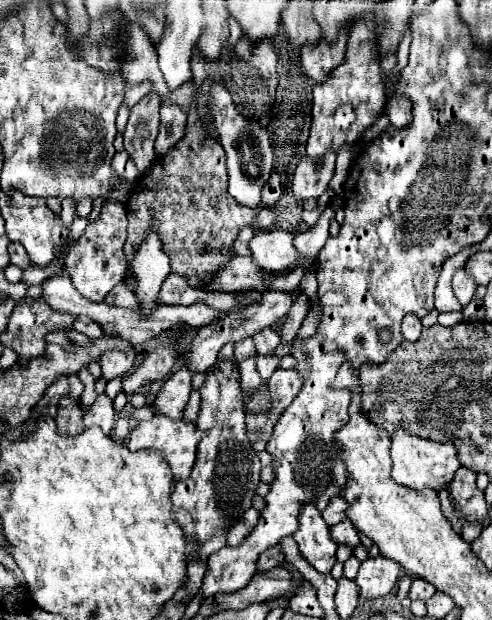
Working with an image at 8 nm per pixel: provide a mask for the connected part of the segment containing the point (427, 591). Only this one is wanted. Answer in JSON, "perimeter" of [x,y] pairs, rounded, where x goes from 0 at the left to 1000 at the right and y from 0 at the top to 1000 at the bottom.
{"perimeter":[[[841,932],[829,961],[833,961],[833,968],[870,968],[870,965],[878,965],[882,955],[886,955],[886,948],[878,948],[878,942]]]}

